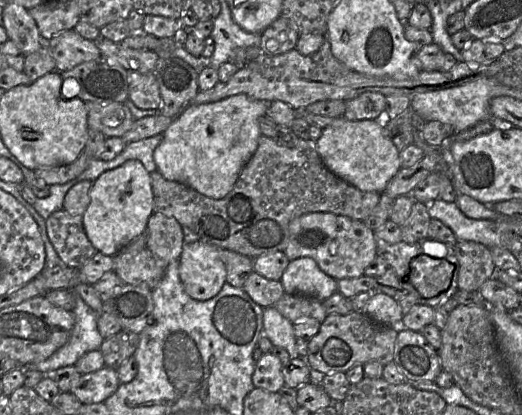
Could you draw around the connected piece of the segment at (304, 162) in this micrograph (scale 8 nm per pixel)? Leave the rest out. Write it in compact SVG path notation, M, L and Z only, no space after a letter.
M264 135L234 187L223 198L213 199L167 180L158 171L150 173L150 177L155 213L175 218L198 234L199 240L251 258L284 251L290 223L303 214L330 212L364 221L381 194L362 191L332 173L320 158L316 141L300 139L296 147L289 148Z

